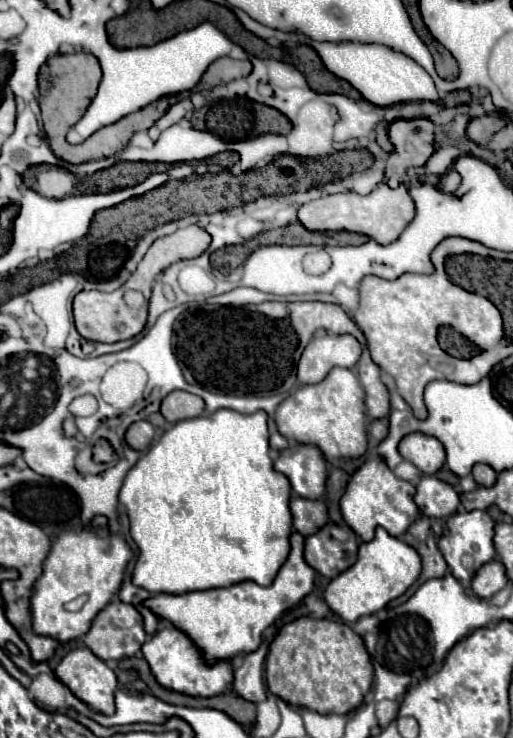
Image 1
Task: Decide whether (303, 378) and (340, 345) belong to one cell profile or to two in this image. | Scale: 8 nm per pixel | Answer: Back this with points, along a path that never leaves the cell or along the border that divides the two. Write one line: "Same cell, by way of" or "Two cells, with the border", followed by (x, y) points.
Same cell, by way of (325, 367)

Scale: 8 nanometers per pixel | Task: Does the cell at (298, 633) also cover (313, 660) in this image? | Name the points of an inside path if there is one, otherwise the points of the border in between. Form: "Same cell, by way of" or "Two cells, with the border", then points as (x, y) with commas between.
Same cell, by way of (304, 646)

